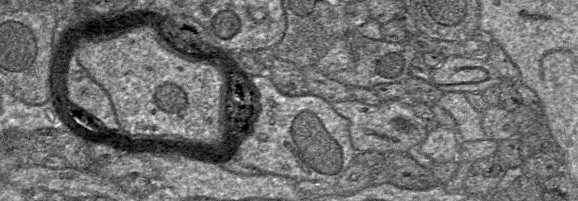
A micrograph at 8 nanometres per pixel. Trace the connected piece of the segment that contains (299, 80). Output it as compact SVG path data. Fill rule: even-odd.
M275 57L266 73L275 87L284 95L302 96L309 93L303 70L291 62Z

